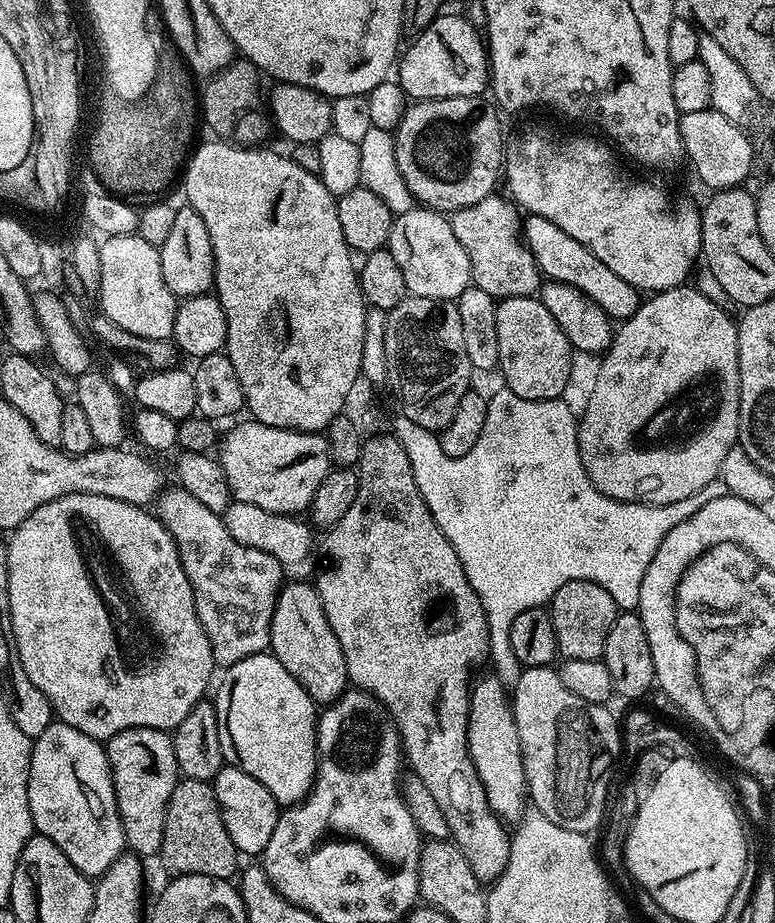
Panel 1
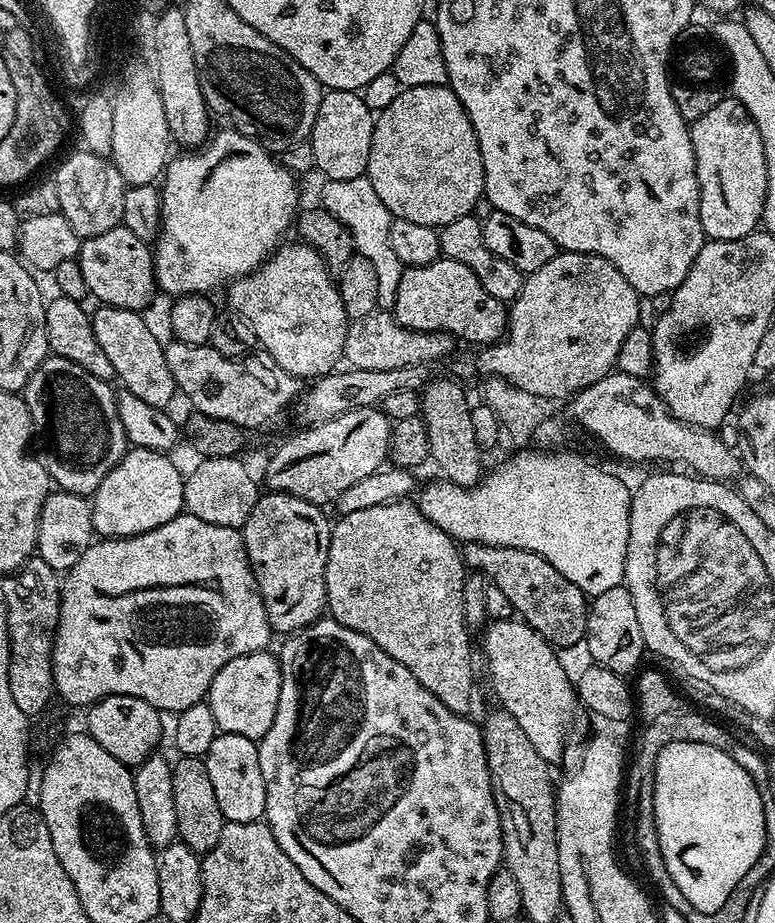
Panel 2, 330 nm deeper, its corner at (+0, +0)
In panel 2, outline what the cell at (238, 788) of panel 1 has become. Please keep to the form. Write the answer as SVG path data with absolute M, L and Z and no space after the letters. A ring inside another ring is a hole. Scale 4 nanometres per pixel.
M220 732L210 745L208 755L203 757L206 771L210 773L210 783L214 786L214 794L218 798L218 806L222 810L227 822L254 822L264 820L266 810L266 782L262 778L262 766L260 765L260 750L257 741L250 738L242 738L242 734L230 734Z

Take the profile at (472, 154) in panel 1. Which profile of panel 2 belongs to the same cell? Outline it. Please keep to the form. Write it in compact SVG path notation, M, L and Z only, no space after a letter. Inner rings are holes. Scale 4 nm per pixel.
M447 84L404 88L390 106L378 113L373 126L366 177L395 219L418 222L418 226L439 230L454 222L454 218L473 215L472 207L484 196L482 150L464 103Z

